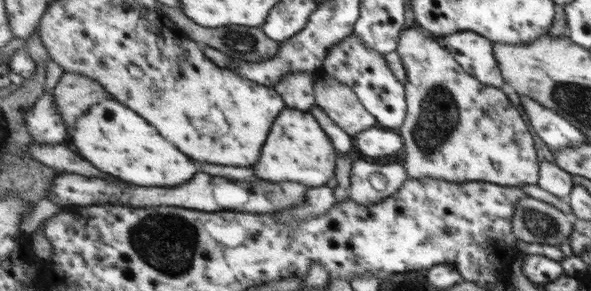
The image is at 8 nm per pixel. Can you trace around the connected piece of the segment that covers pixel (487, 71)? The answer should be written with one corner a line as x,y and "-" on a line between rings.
459,31
443,37
445,47
454,55
459,66
481,84
503,88
511,96
511,104
519,104
518,94
501,78
492,53
493,43
471,31

